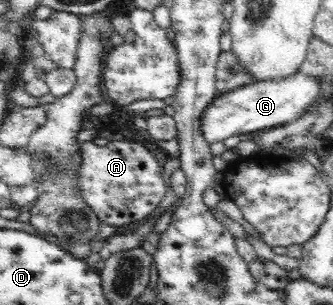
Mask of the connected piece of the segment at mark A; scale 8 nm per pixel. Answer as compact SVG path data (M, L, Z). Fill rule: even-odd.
M117 140L99 146L90 141L80 145L80 164L76 169L78 194L95 212L100 222L115 227L127 226L153 213L165 195L162 163L143 143Z

